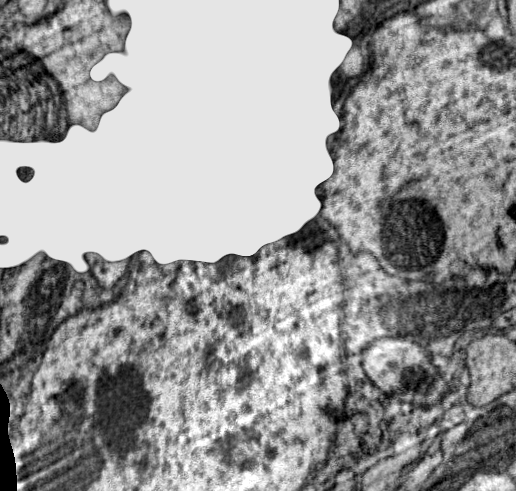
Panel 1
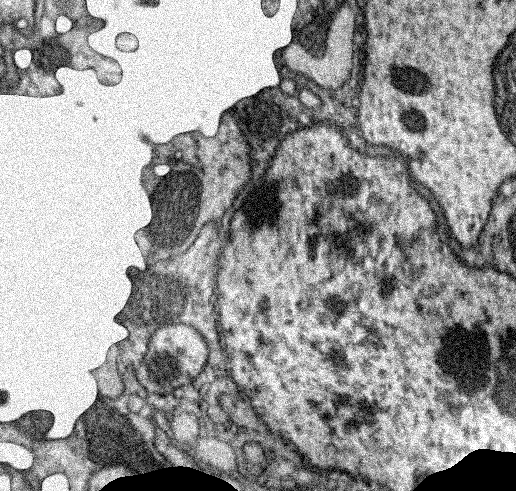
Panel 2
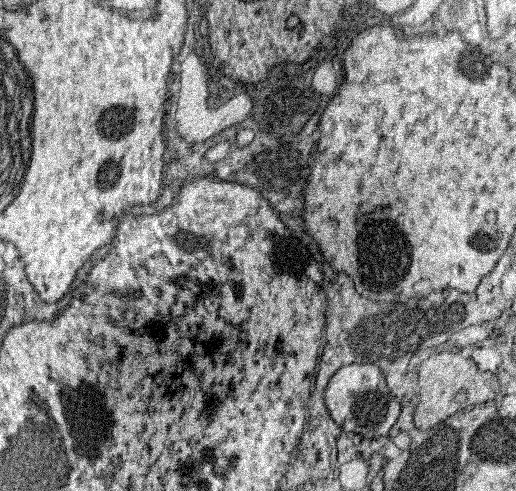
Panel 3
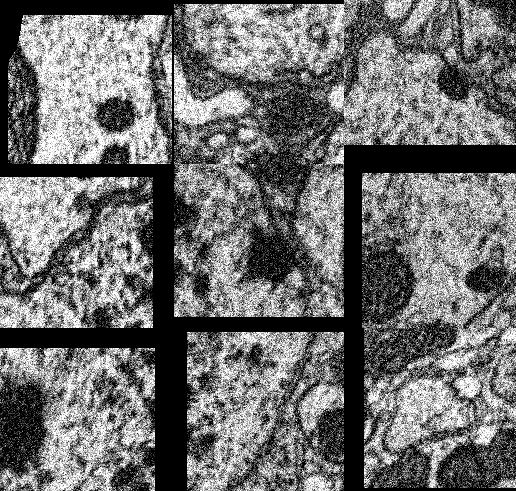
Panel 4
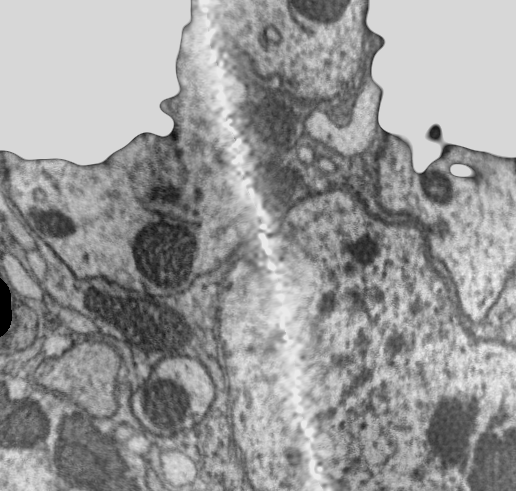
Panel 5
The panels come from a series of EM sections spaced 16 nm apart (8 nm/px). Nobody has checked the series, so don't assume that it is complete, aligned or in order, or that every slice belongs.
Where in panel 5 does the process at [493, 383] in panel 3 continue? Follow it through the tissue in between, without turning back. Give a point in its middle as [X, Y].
[85, 372]

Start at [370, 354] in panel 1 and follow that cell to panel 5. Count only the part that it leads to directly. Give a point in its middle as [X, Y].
[179, 389]

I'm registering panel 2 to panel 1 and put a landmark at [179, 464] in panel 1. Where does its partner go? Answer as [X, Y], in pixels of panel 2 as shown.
[417, 415]

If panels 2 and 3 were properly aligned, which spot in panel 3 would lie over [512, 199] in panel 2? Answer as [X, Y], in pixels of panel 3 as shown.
[4, 263]

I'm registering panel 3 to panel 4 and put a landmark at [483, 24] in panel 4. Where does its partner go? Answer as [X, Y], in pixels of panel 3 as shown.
[511, 0]

